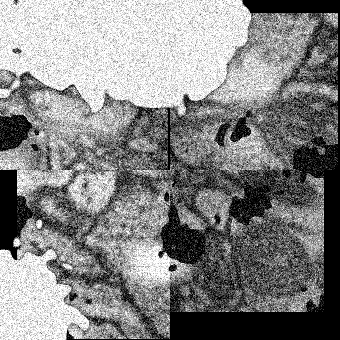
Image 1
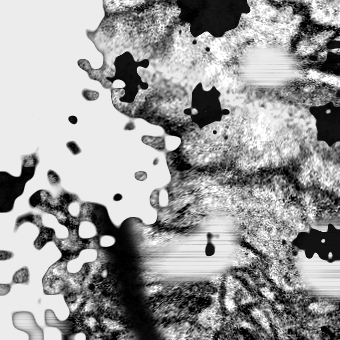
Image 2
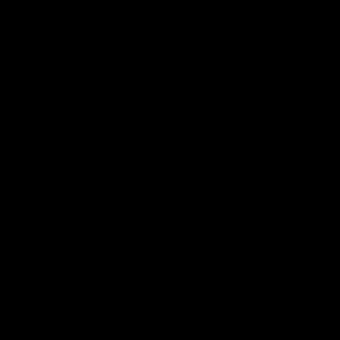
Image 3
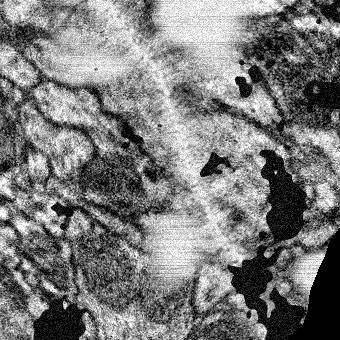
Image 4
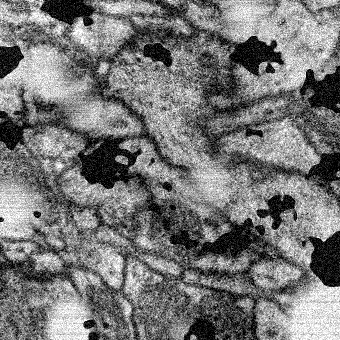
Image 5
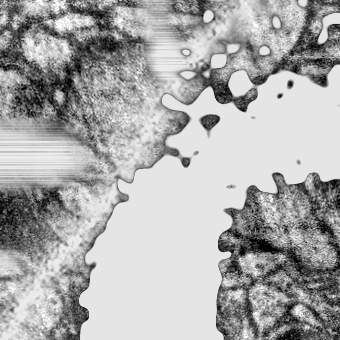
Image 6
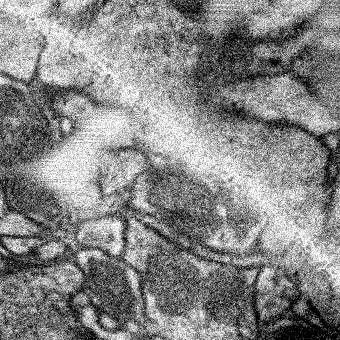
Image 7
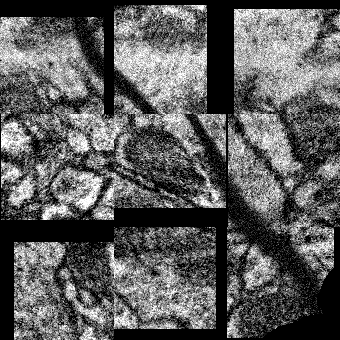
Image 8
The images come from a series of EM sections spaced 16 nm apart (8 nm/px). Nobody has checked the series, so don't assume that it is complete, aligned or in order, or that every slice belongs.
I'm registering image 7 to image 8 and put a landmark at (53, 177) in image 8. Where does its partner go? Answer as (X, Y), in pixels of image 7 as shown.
(75, 234)

